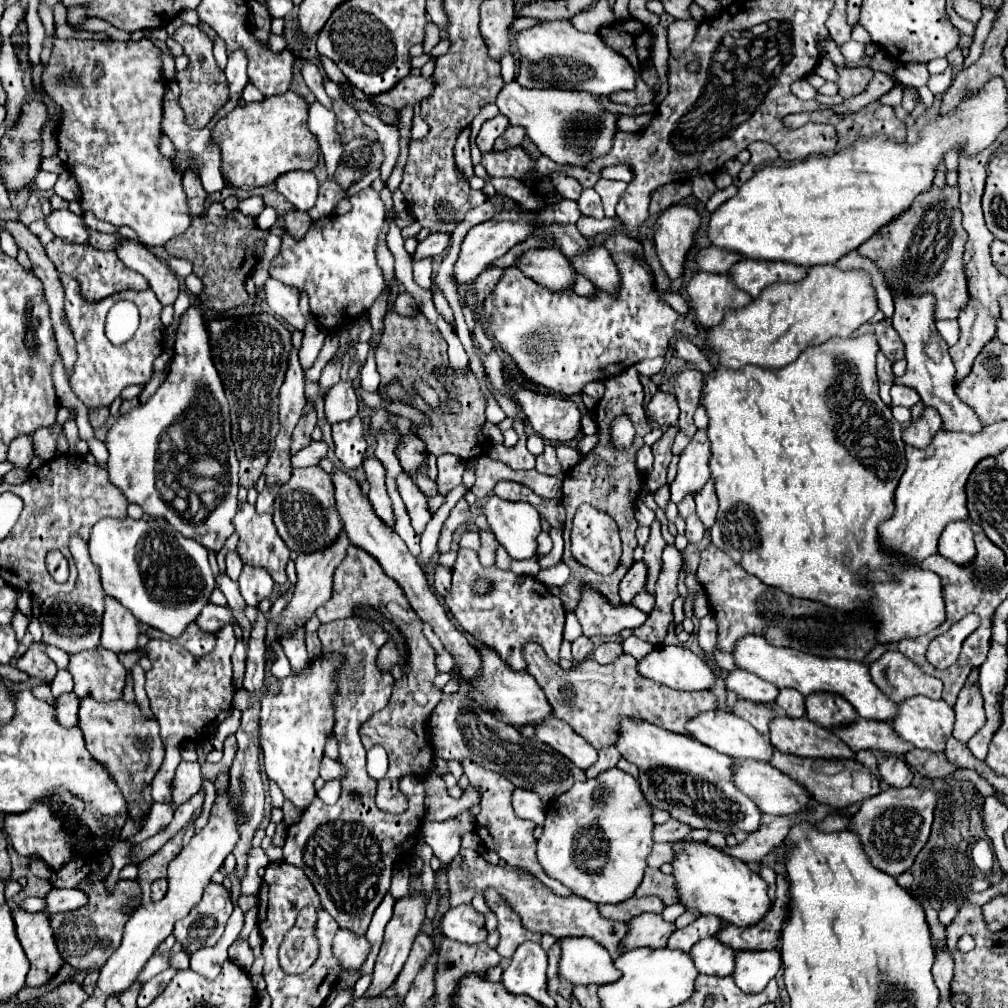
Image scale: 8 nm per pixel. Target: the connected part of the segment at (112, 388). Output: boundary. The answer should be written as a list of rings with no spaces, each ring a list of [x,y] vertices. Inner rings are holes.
[[[60,274],[60,278],[64,284],[64,292],[66,292],[66,318],[74,332],[76,350],[78,350],[78,360],[76,360],[74,372],[70,376],[70,386],[74,390],[74,394],[90,410],[94,410],[94,408],[110,406],[120,396],[120,392],[130,384],[146,386],[154,372],[154,360],[162,354],[162,344],[164,344],[164,326],[160,322],[162,304],[156,298],[156,294],[152,290],[148,290],[148,292],[126,290],[126,292],[118,292],[114,296],[108,296],[108,298],[100,300],[98,304],[88,304],[88,302],[84,302],[76,280],[72,280],[70,276],[64,276],[64,274]],[[118,300],[136,302],[136,306],[140,310],[140,328],[136,330],[134,338],[130,338],[128,342],[124,342],[120,346],[114,346],[104,332],[104,322],[106,322],[108,310]]]

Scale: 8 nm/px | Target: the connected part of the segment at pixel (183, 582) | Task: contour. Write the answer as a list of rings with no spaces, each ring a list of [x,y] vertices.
[[[102,518],[92,526],[90,534],[90,556],[100,566],[100,582],[106,594],[120,600],[124,608],[128,608],[136,620],[166,632],[168,636],[176,638],[184,632],[188,622],[194,622],[200,614],[200,608],[210,600],[210,592],[216,586],[208,564],[208,550],[182,536],[180,532],[172,530],[170,526],[152,526],[148,520],[134,520],[126,518]]]

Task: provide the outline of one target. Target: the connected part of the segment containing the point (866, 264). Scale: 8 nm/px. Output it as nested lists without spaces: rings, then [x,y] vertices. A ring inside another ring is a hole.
[[[854,250],[854,252],[846,254],[844,258],[840,258],[836,266],[838,266],[838,268],[864,268],[864,270],[868,270],[870,274],[880,272],[878,264],[874,264],[874,260],[870,260],[870,258],[862,256],[858,250]]]

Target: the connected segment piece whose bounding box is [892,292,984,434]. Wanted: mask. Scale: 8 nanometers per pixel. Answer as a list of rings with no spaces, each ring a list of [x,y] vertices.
[[[894,292],[894,306],[896,306],[896,312],[892,316],[892,326],[906,346],[906,362],[908,362],[906,374],[902,378],[896,378],[896,382],[918,390],[918,394],[922,396],[922,402],[940,414],[944,422],[942,428],[946,432],[978,434],[984,428],[982,422],[978,420],[974,410],[968,408],[968,404],[964,404],[954,394],[954,364],[948,352],[948,344],[944,342],[944,338],[938,334],[934,326],[934,308],[936,308],[934,294],[926,292],[926,294],[914,296],[914,294]]]

